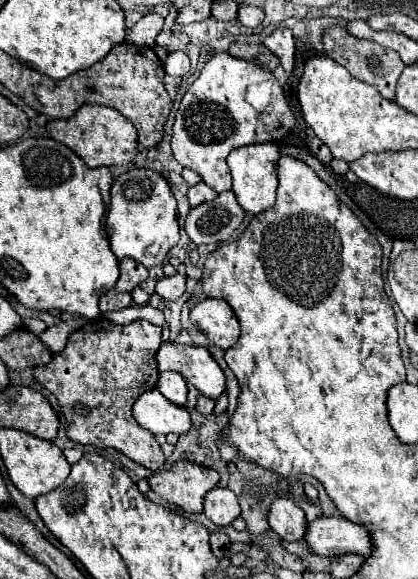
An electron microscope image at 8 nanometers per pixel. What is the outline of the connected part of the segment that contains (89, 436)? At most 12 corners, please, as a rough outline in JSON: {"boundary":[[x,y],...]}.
{"boundary":[[98,318],[34,380],[70,440],[152,472],[160,444],[132,416],[156,388],[162,328]]}

